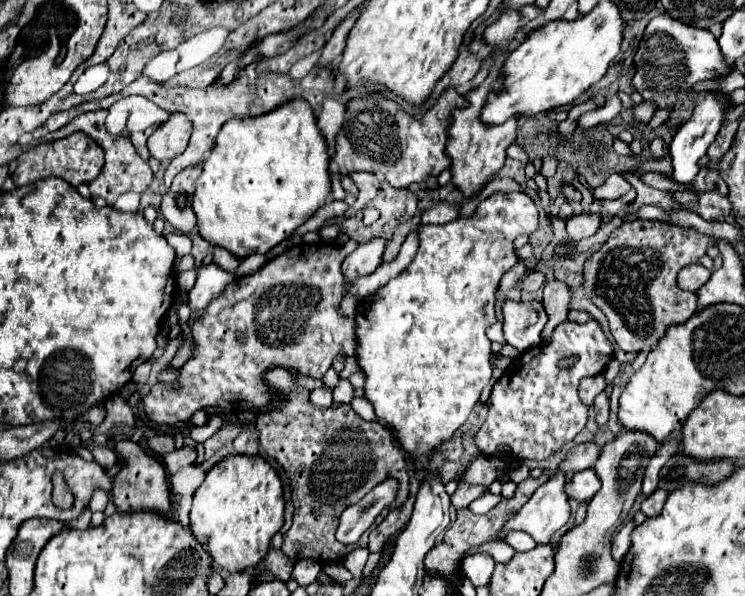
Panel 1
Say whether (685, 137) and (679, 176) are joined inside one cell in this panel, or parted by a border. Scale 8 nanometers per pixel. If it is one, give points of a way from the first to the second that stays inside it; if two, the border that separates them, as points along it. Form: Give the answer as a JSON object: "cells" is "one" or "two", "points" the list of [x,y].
{"cells":"one","points":[[679,152]]}

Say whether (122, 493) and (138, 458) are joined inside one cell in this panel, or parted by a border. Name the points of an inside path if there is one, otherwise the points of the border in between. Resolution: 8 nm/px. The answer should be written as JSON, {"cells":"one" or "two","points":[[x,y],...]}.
{"cells":"one","points":[[123,488]]}

